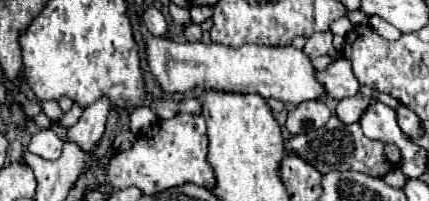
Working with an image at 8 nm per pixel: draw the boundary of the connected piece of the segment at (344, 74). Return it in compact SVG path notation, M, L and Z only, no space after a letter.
M344 58L328 64L326 70L316 70L316 80L320 80L320 84L324 84L326 96L336 98L336 100L354 96L360 88L360 84L352 72L352 64L348 64L348 60L344 60Z

